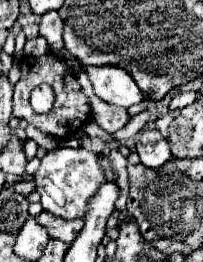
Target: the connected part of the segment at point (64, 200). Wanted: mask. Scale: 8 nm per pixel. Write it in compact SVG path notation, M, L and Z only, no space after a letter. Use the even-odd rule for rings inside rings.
M59 147L47 151L47 155L41 159L37 173L33 175L35 191L41 195L43 209L63 219L83 217L87 199L95 193L95 189L99 189L103 181L105 181L105 171L101 167L101 155L87 151L85 147L77 147L77 149Z

